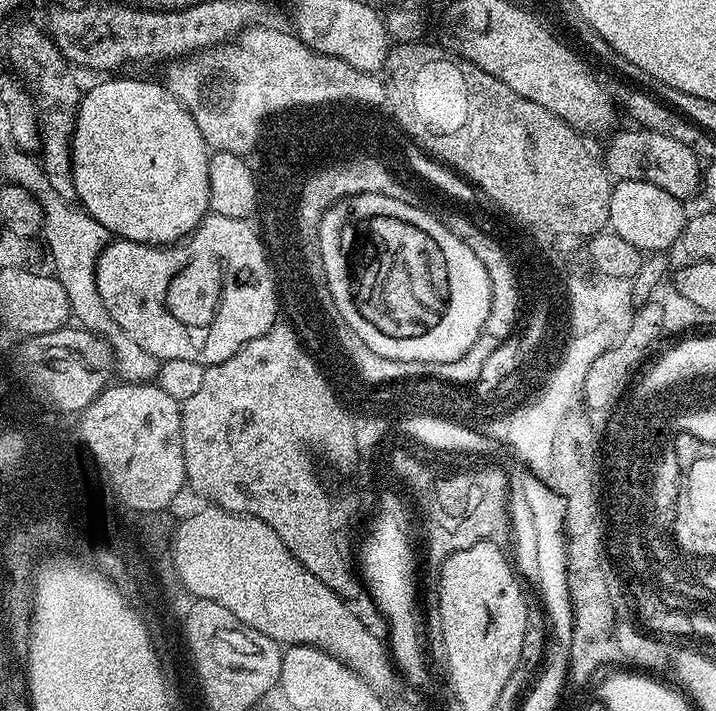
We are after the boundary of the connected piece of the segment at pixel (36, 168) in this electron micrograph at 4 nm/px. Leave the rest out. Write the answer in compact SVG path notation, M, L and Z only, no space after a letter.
M19 150L13 153L8 160L7 179L30 190L30 194L34 194L44 208L42 236L48 239L48 248L52 251L52 258L56 262L54 275L65 287L71 315L75 319L80 319L81 329L103 334L105 337L117 335L116 324L110 318L96 285L96 263L102 250L110 243L110 233L106 230L106 226L102 226L102 222L95 220L89 212L84 211L83 207L63 200L58 190L50 186L50 178L46 178L44 165L35 155Z

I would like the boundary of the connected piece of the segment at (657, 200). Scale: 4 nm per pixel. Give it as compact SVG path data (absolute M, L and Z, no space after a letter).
M616 180L610 194L610 214L608 223L630 246L645 254L667 253L671 244L675 245L684 233L686 221L685 201L666 194L662 186L654 186L645 180Z

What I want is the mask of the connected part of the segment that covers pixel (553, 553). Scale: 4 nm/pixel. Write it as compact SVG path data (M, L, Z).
M521 473L518 486L526 494L526 503L530 505L530 514L534 517L535 536L538 545L538 578L535 583L540 587L540 596L544 599L544 608L560 620L556 624L556 633L551 633L550 643L556 646L558 652L568 652L572 641L572 603L568 593L568 546L564 543L564 519L566 506L547 479L536 474Z

